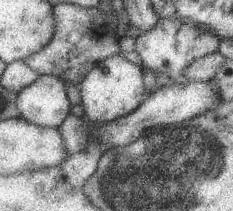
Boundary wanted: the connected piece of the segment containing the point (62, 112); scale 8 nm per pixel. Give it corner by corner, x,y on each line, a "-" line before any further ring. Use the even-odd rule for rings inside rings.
42,75
37,82
24,88
17,97
21,117
43,127
57,127
71,114
64,78

